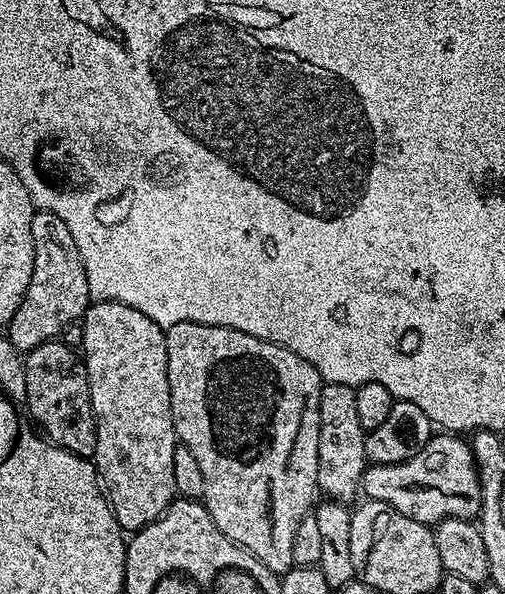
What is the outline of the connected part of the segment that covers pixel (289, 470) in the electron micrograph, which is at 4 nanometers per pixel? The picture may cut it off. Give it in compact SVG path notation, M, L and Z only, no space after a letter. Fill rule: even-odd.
M176 322L171 328L165 329L166 334L166 365L168 366L168 386L170 387L170 405L174 415L174 435L178 444L188 446L200 470L204 473L205 503L212 522L234 544L239 544L246 552L252 553L268 570L275 574L285 574L295 567L292 556L292 538L304 522L306 516L311 515L315 507L318 490L318 451L320 450L320 394L322 393L322 375L304 358L292 354L279 344L264 342L260 338L252 338L252 334L244 334L240 330L232 330L224 326L208 326L196 322Z

